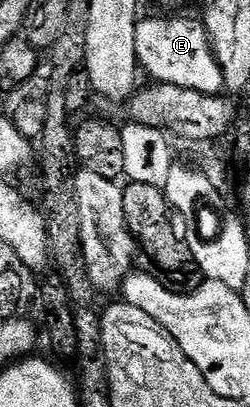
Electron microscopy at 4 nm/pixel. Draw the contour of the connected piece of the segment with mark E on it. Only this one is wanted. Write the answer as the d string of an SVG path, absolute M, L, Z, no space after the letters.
M145 18L137 23L135 32L135 52L142 71L150 74L153 82L175 84L179 88L191 88L204 94L221 94L225 81L219 68L213 47L209 45L209 34L205 31L204 21L193 18Z

